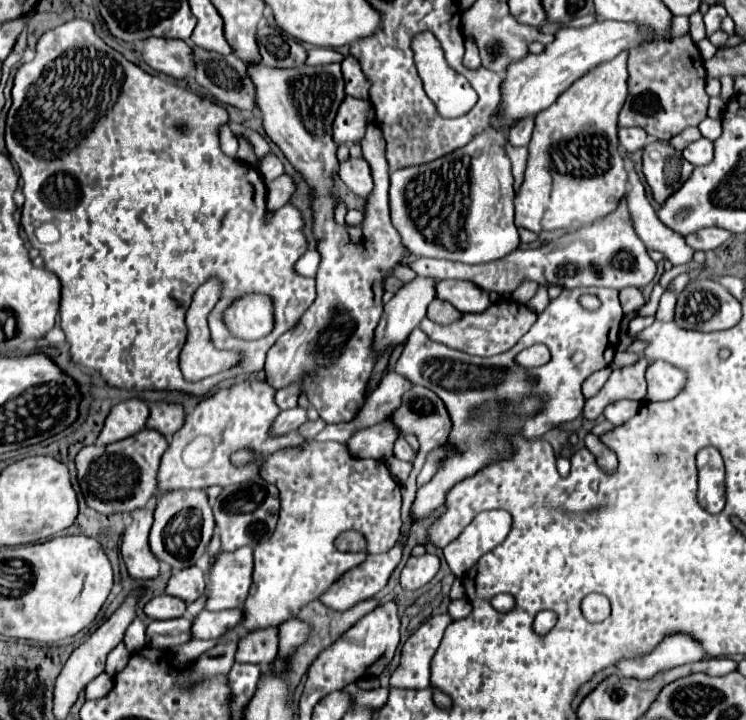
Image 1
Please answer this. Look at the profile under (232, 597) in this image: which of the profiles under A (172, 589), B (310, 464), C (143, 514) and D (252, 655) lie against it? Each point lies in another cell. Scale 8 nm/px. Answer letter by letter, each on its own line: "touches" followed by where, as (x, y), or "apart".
A: touches (205, 582)
B: touches (251, 577)
C: apart
D: apart

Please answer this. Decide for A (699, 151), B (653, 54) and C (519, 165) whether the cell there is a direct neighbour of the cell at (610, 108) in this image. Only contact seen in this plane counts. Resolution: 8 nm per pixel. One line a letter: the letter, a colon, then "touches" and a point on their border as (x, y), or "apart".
A: apart
B: touches (629, 90)
C: touches (525, 169)

